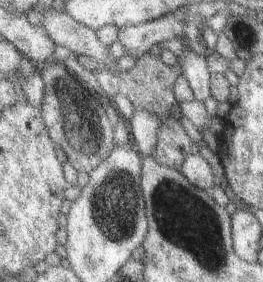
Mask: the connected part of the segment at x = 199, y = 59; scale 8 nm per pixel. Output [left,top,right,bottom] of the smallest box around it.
[180,43,214,104]

